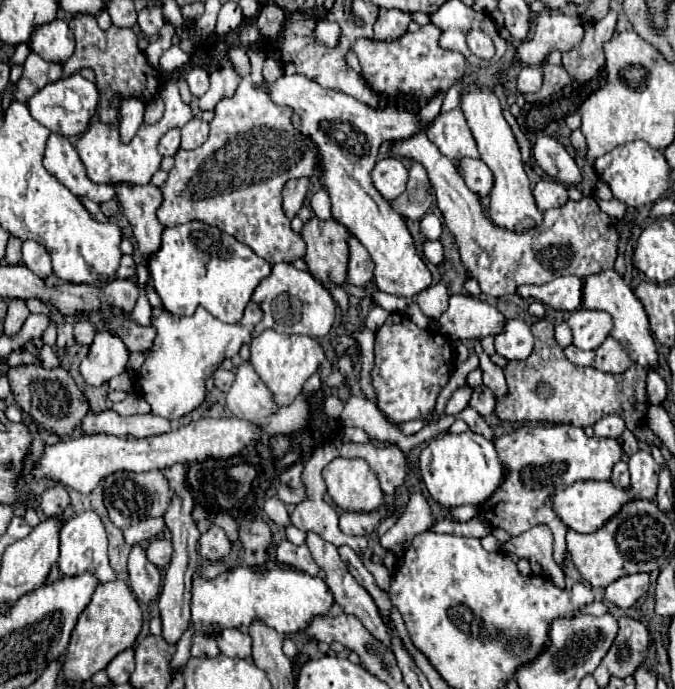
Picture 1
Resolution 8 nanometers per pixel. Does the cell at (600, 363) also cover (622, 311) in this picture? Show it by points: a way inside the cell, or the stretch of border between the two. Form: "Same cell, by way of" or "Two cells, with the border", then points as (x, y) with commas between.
Two cells, with the border (610, 335), (621, 342), (634, 363)

